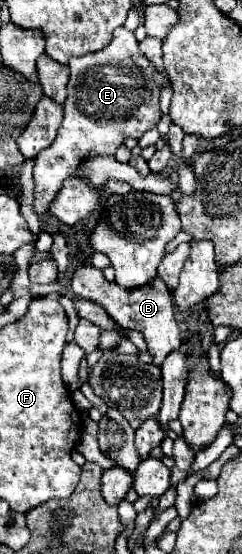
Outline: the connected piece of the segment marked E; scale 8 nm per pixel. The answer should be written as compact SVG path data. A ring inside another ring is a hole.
M125 28L115 30L113 40L103 50L71 58L69 68L71 78L67 84L65 118L59 126L59 134L55 142L35 158L33 210L41 220L41 230L51 226L53 218L49 208L55 192L59 192L63 180L75 176L83 158L115 154L125 138L141 138L143 132L153 128L161 118L159 88L163 86L163 78L139 52L133 32ZM107 66L121 66L125 72L105 72Z

